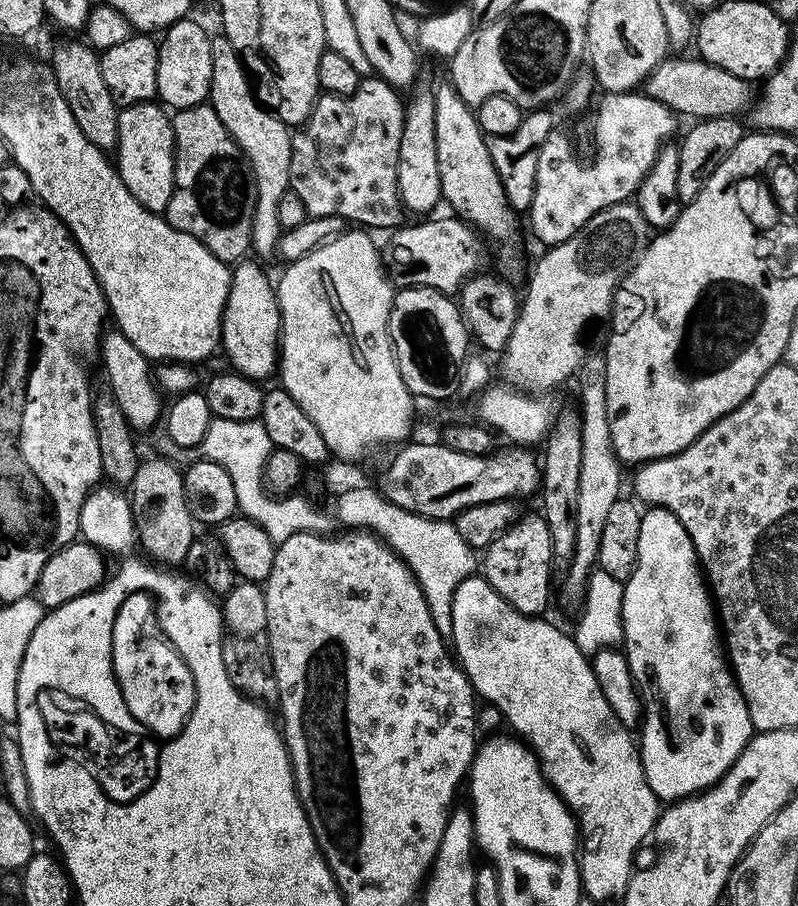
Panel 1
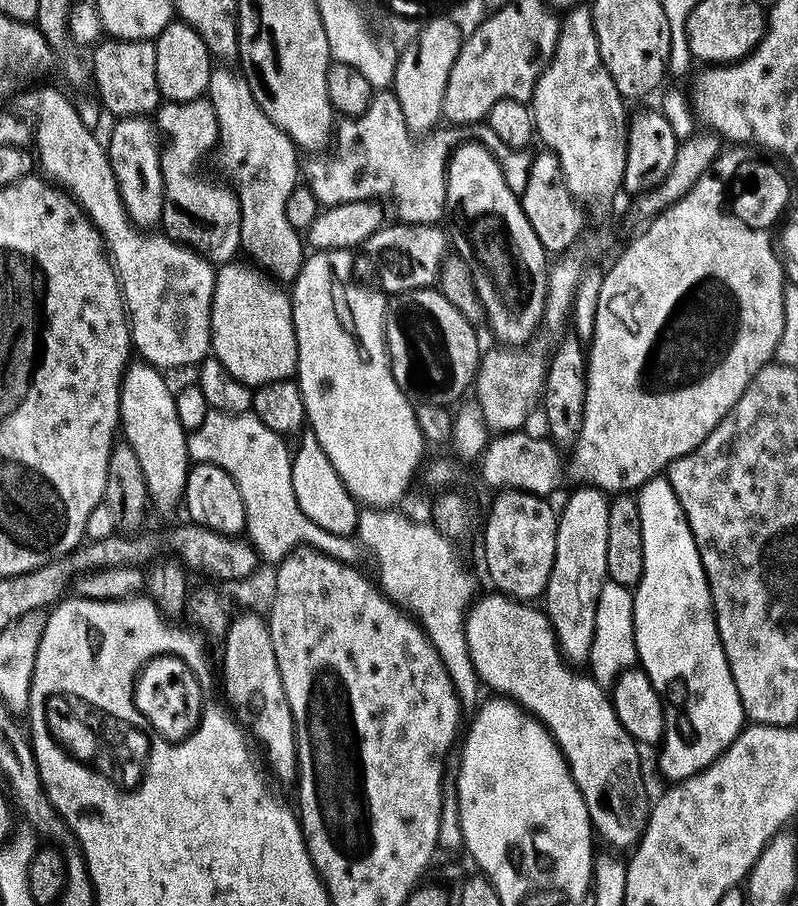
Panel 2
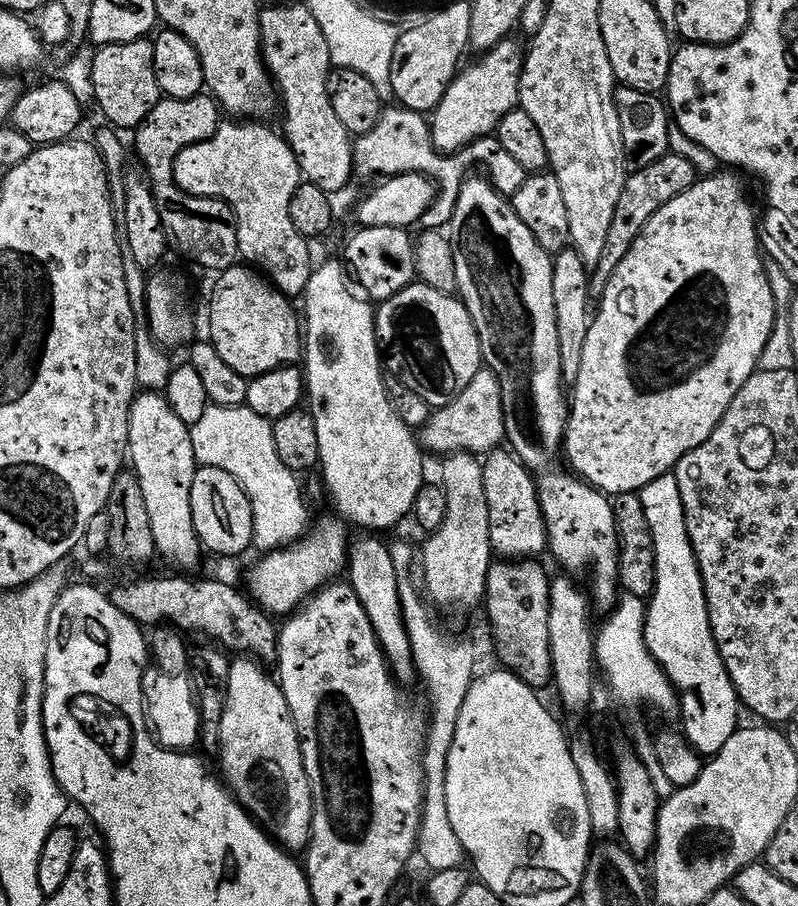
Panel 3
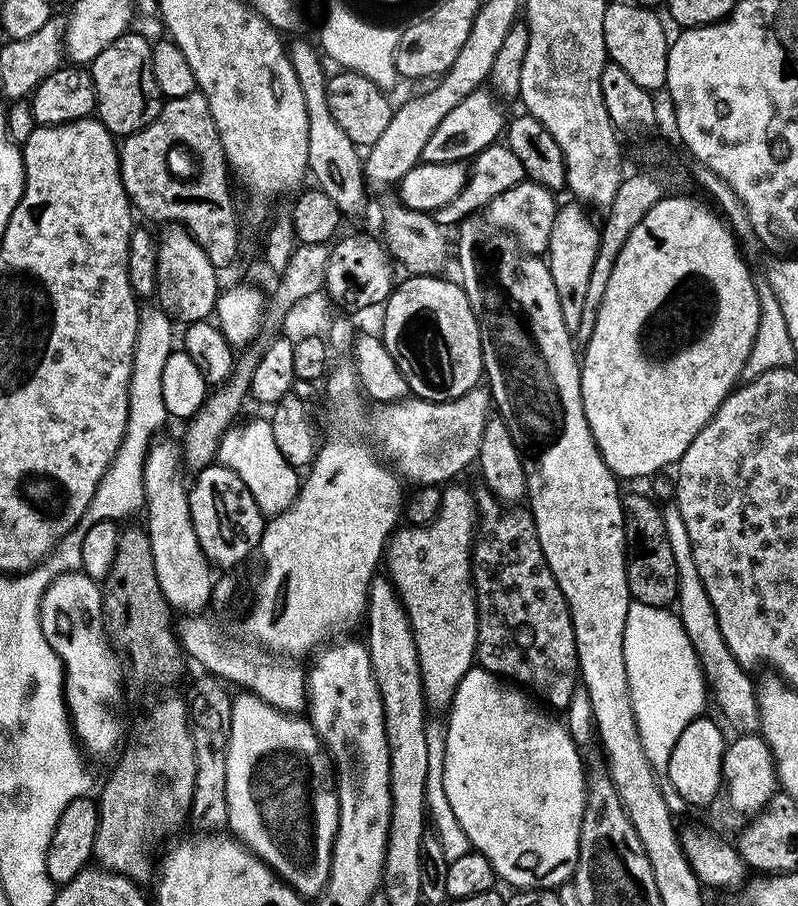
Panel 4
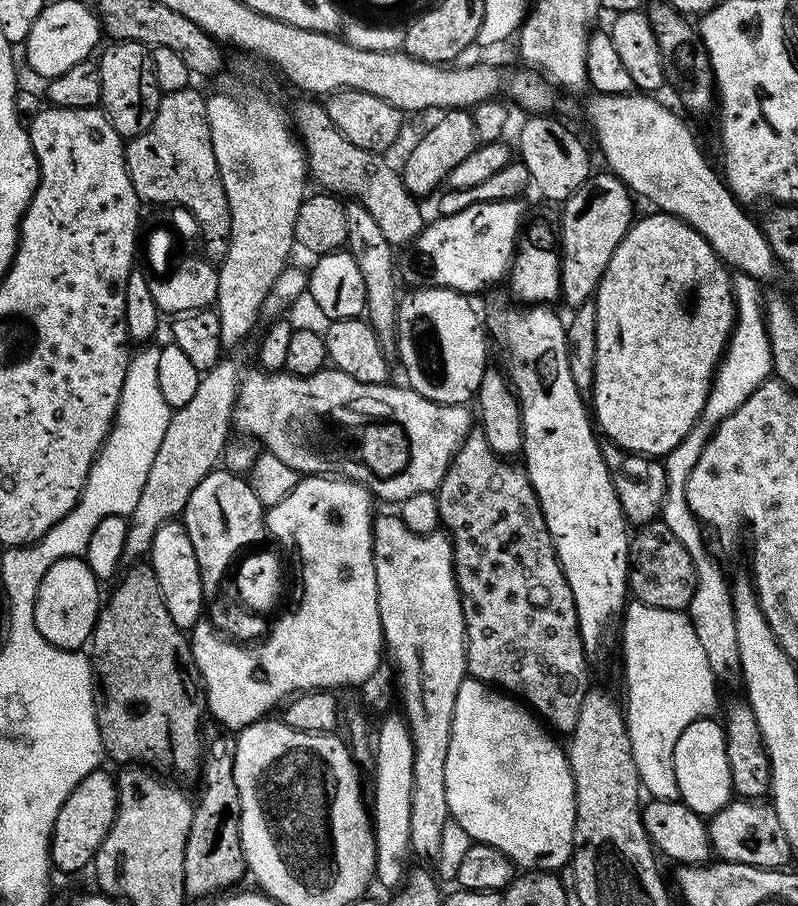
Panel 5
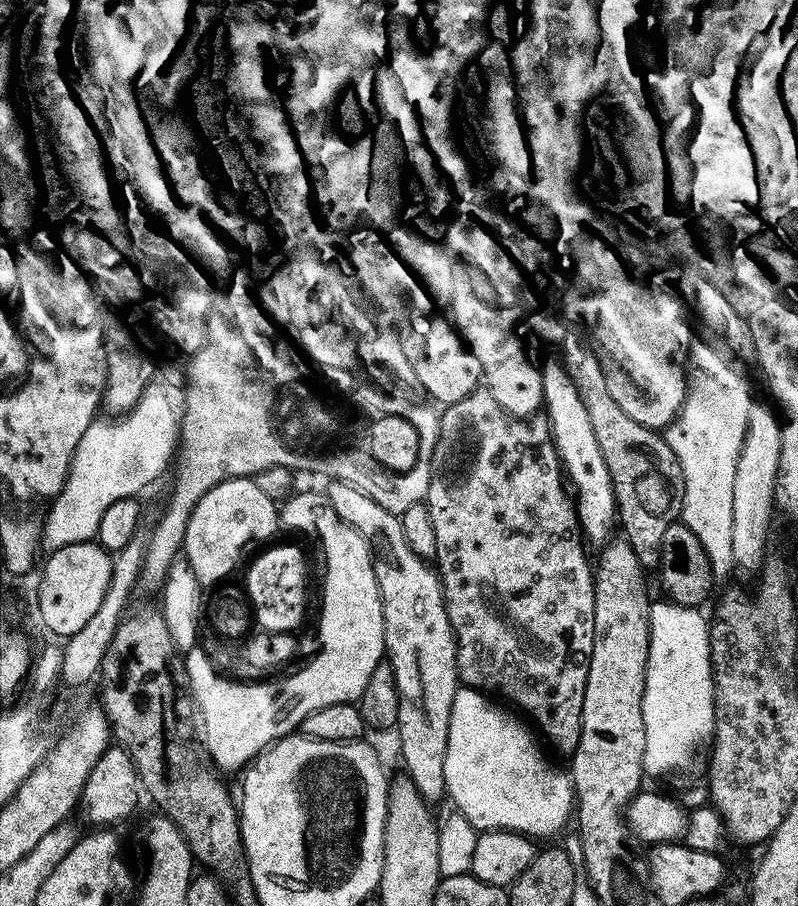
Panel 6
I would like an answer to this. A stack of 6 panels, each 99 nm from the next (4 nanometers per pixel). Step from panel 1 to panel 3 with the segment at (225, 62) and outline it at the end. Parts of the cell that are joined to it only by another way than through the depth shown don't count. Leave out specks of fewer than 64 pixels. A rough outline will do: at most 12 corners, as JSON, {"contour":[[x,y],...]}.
{"contour":[[221,119],[172,183],[232,207],[236,251],[288,298],[314,267],[279,131]]}

